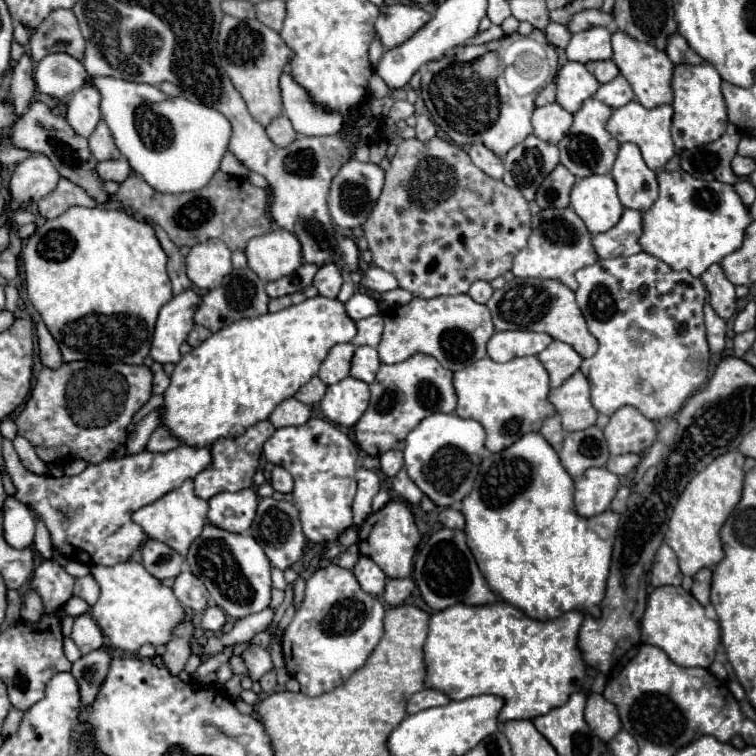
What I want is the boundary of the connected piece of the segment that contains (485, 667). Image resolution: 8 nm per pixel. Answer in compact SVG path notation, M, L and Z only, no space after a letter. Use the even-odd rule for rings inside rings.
M505 601L491 605L465 605L457 603L431 615L429 635L423 645L427 679L425 687L443 689L451 699L461 701L475 695L499 695L505 699L505 707L499 713L499 721L509 719L535 719L567 701L571 693L579 693L585 685L587 665L579 649L579 629L583 623L581 611L567 611L557 619L537 621L527 617L519 607Z

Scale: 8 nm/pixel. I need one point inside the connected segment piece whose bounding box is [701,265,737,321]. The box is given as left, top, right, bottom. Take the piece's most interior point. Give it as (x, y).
(722, 293)

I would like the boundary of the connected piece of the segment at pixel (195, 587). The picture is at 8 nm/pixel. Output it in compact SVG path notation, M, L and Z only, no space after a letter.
M185 569L177 575L173 593L181 601L181 605L191 611L203 611L209 603L209 593L207 593L203 581L199 581L189 569Z

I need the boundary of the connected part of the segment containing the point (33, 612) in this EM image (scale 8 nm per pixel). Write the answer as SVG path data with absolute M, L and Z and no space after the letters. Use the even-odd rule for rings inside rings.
M29 589L23 597L23 609L21 609L21 617L23 621L29 621L29 623L39 623L43 615L43 603L41 603L41 597Z

